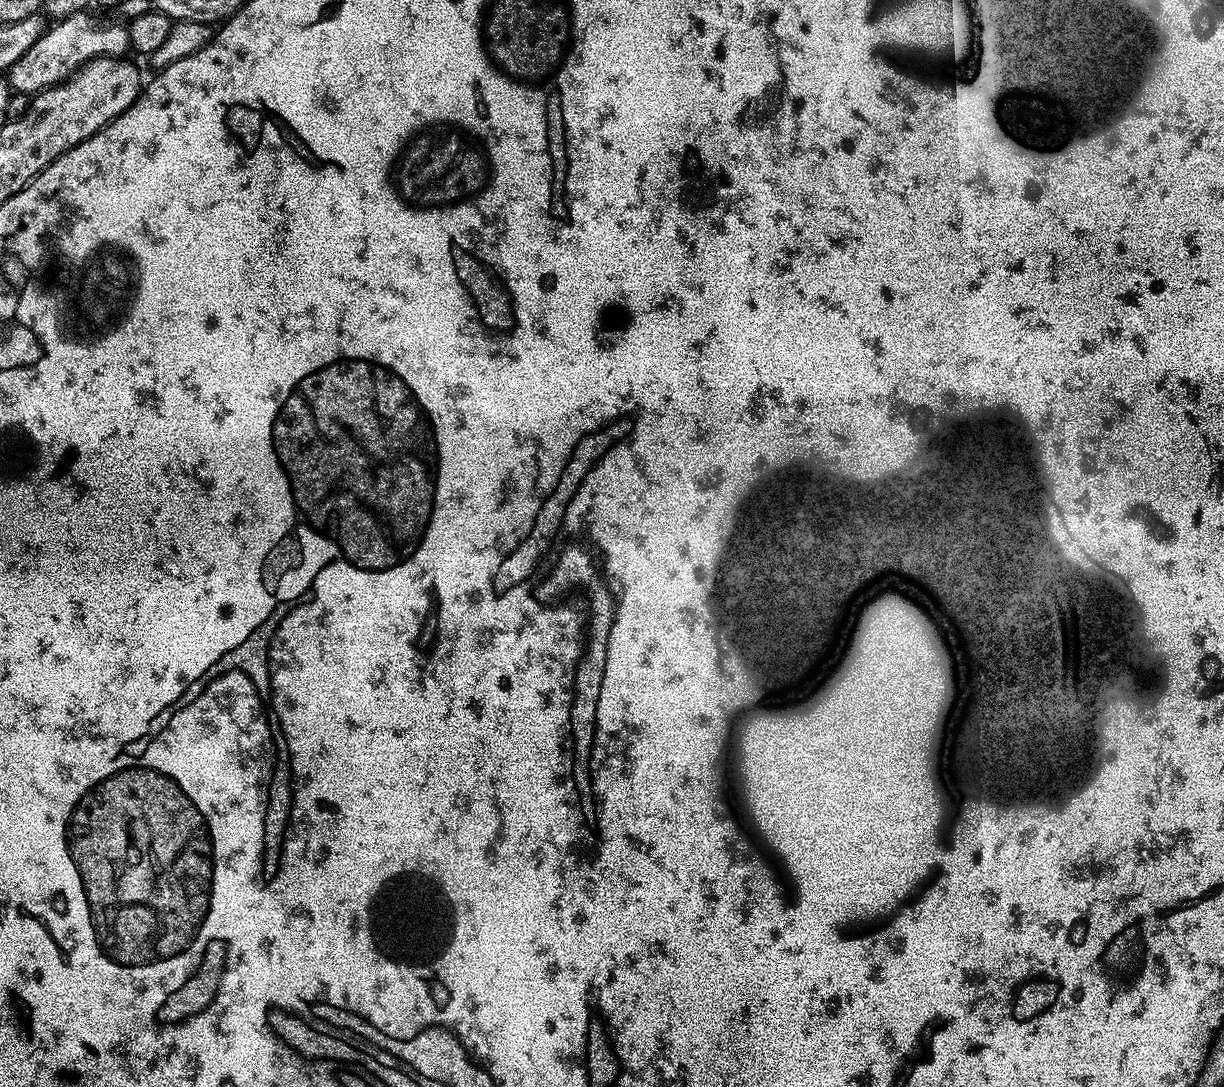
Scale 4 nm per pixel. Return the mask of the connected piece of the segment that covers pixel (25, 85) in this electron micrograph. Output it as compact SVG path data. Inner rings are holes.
M87 11L76 12L64 20L55 21L38 38L38 42L34 42L34 46L30 46L30 50L26 50L26 54L22 54L22 58L18 58L18 62L14 62L14 66L8 69L6 79L9 85L17 92L35 94L60 84L75 74L83 64L99 56L123 57L130 48L127 27L123 23L107 24L104 20L95 20L88 15Z

